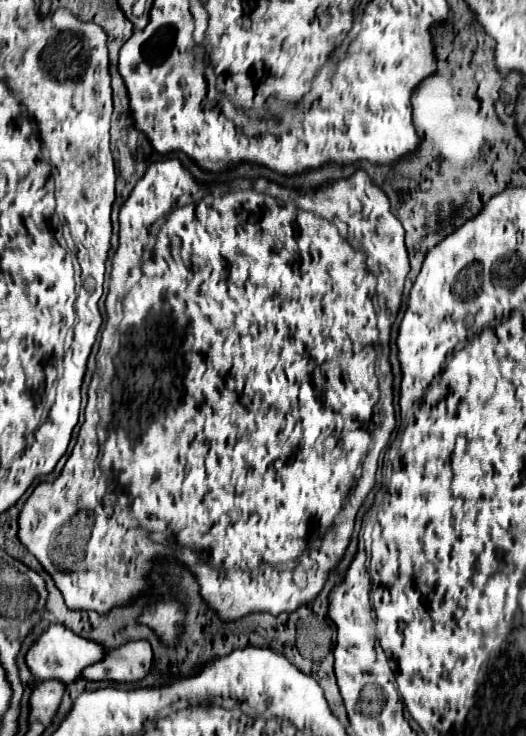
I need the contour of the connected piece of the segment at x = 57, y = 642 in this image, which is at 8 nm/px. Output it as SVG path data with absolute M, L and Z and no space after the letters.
M50 625L34 641L34 645L28 649L28 653L26 653L26 665L28 665L30 673L32 673L32 677L38 675L38 679L58 679L62 683L72 683L72 681L76 681L80 677L80 673L88 665L100 661L104 657L104 653L106 651L104 651L102 645L84 639L84 637L72 633L70 629L62 627L62 625Z

